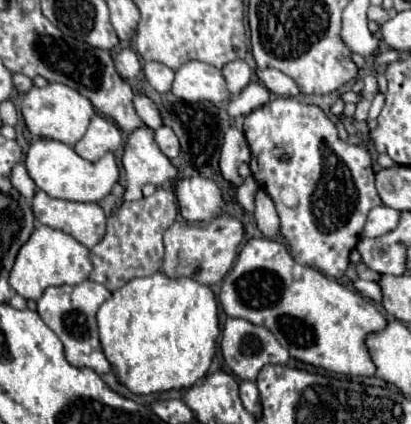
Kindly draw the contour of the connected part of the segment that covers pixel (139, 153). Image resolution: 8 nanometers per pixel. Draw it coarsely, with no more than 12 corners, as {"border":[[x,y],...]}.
{"border":[[151,128],[129,134],[121,162],[127,202],[143,184],[177,182],[179,170],[159,150]]}

